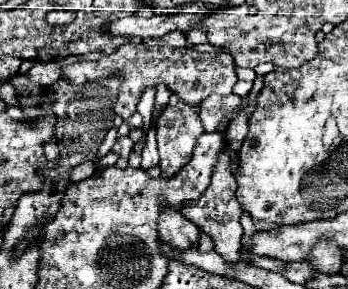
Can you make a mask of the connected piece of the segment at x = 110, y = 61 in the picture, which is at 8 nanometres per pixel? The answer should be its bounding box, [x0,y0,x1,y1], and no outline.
[26,39,238,119]

